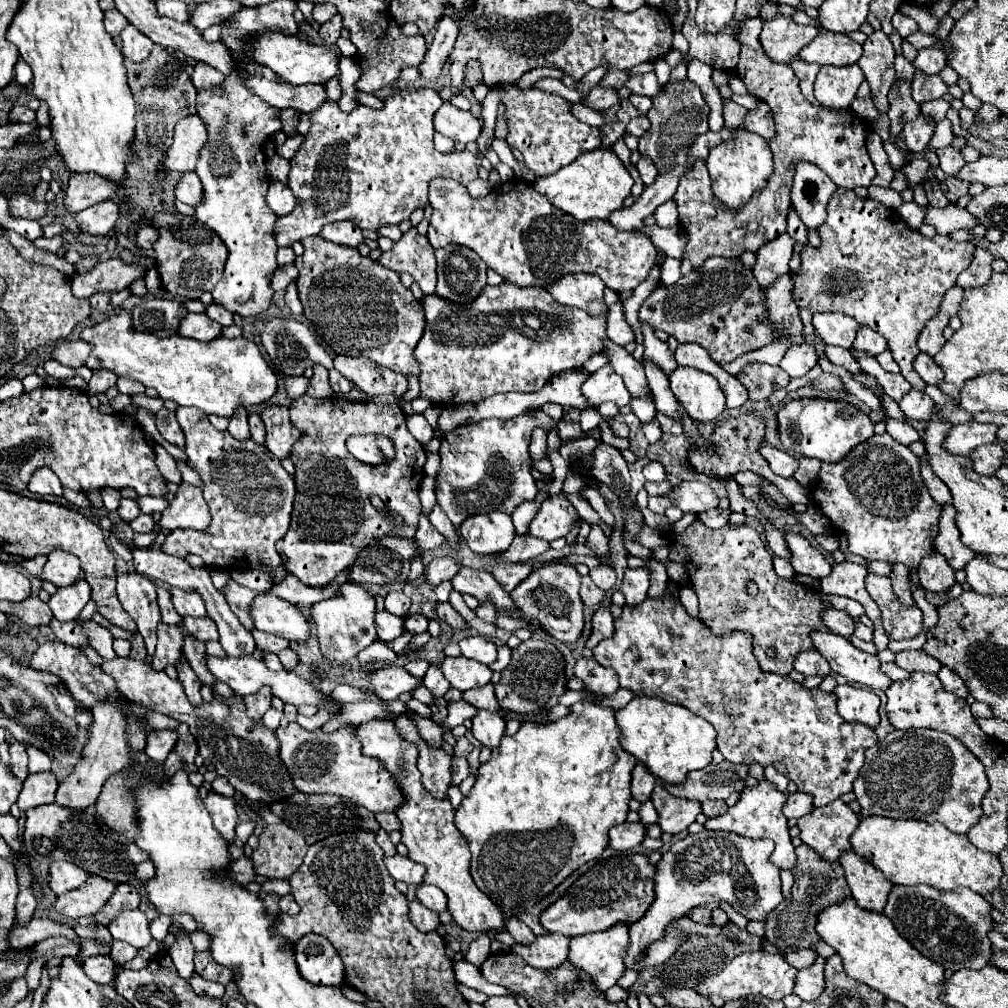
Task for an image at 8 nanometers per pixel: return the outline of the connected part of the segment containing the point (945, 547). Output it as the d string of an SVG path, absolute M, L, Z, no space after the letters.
M953 504L943 506L941 518L939 518L939 534L933 544L935 544L935 550L941 552L949 560L953 570L965 568L965 564L975 556L975 552L969 550L967 546L963 546L963 542L961 542L961 534L955 524L955 506Z

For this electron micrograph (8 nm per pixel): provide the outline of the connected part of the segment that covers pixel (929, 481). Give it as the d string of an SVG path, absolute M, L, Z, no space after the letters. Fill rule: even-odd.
M921 456L919 462L921 462L921 478L923 478L923 482L925 482L929 494L933 496L933 500L939 502L939 504L951 502L951 490L947 488L947 484L945 484L941 478L935 476L935 472L933 472L931 466L929 466L927 456Z

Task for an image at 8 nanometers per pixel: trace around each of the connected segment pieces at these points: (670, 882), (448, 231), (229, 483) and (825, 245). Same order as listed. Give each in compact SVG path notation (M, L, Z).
M713 830L687 834L679 842L671 844L671 848L663 852L663 858L657 862L655 900L645 916L631 926L631 946L627 950L625 966L635 968L637 958L645 946L659 940L665 932L665 926L671 920L685 916L693 906L713 906L717 902L727 902L747 920L765 922L773 906L779 906L783 900L779 868L769 862L771 852L773 842L767 838L749 840L737 834Z
M435 178L433 182L429 182L429 204L433 206L433 216L429 220L431 224L427 238L435 248L443 248L449 244L467 246L475 250L489 268L493 268L497 274L517 286L545 288L549 286L549 282L557 282L561 274L587 272L597 274L607 284L607 288L621 294L625 290L635 290L655 266L657 252L647 236L637 232L621 232L609 226L609 220L605 220L597 222L597 242L589 242L583 234L583 222L577 222L575 218L569 218L569 214L557 210L543 194L533 190L533 186L521 178L513 178L495 186L485 198L471 198L467 188L459 182L453 182L451 178Z
M177 408L177 420L185 432L187 438L187 462L189 466L201 476L203 480L203 498L209 504L211 510L211 524L207 530L175 529L165 538L163 550L171 556L187 556L187 554L199 554L207 566L221 568L227 572L233 570L261 570L263 574L271 576L271 570L285 568L281 562L281 556L275 550L277 540L285 536L285 530L289 530L291 512L293 512L293 498L295 498L295 482L293 476L287 474L287 470L281 466L279 458L271 454L265 446L253 442L253 438L237 440L229 432L221 432L211 426L209 418L201 414L201 410L195 408Z
M837 188L827 204L827 220L817 228L821 246L805 246L801 250L801 268L791 272L793 278L793 300L799 308L815 312L841 312L855 318L859 324L879 332L901 368L901 374L915 390L925 390L925 382L913 368L913 358L917 358L917 338L939 308L945 292L955 284L957 276L969 266L975 244L955 242L947 236L925 238L919 230L911 230L895 210L879 204L871 198L859 198L853 190Z

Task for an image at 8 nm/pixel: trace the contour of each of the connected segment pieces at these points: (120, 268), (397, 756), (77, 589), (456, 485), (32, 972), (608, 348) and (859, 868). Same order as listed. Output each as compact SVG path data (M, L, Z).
M109 258L99 264L87 274L75 274L71 284L73 284L73 294L77 298L89 298L95 292L103 290L121 290L127 288L131 282L145 278L147 268L139 266L137 262L123 262L121 258Z
M373 718L355 724L353 734L361 742L363 754L369 758L377 758L391 772L397 788L405 798L401 806L393 808L393 814L401 822L401 834L403 834L401 842L407 846L409 858L427 868L423 882L433 884L445 892L447 910L461 928L469 932L487 932L487 930L501 932L505 928L505 916L475 886L469 874L469 846L465 846L465 838L461 838L461 832L453 822L455 812L451 808L451 802L447 798L445 800L433 798L429 792L423 790L421 772L417 770L417 754L419 754L417 746L413 746L413 742L405 742L405 738L397 734L393 718Z
M77 580L71 586L59 588L51 600L49 600L49 608L53 612L53 616L59 622L71 622L77 620L79 612L83 610L83 606L91 600L91 586L85 580Z
M543 410L533 414L515 416L509 420L489 418L475 424L465 424L441 438L441 468L435 478L435 496L447 518L459 526L465 518L485 512L507 512L525 500L533 500L537 494L535 478L531 476L529 440L535 428L553 430L555 420Z
M37 958L35 962L29 964L29 970L27 970L27 974L25 974L25 980L27 980L27 984L29 984L29 990L35 990L35 988L39 986L39 978L41 978L41 968L43 968L43 964L45 964L43 958Z
M605 340L603 354L609 358L609 366L625 380L627 390L633 396L645 396L647 394L647 378L643 364L636 360L623 346L613 344L613 340Z
M847 850L845 854L841 854L839 862L845 870L847 884L857 904L861 908L881 912L887 902L887 894L893 886L885 878L885 874L881 874L881 870L875 870L875 866L869 860L855 854L855 850Z

